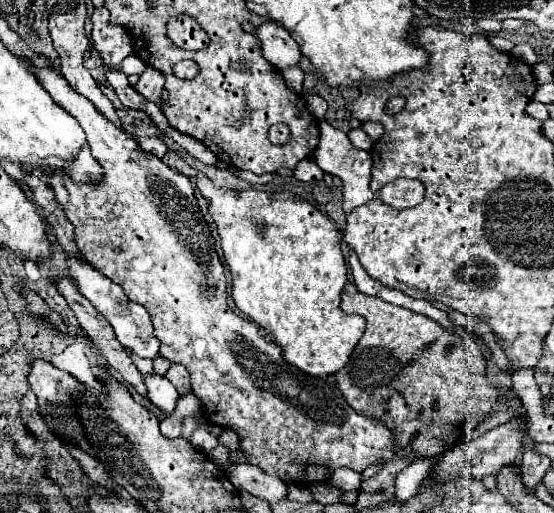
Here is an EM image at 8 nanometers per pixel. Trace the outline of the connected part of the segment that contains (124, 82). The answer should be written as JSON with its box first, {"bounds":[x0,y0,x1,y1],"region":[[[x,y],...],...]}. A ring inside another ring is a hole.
{"bounds":[105,68,139,110],"region":[[[107,68],[105,70],[105,78],[113,86],[113,90],[117,92],[119,100],[123,102],[123,106],[133,108],[133,110],[139,110],[139,100],[129,100],[129,80],[127,80],[127,74],[125,72]]]}

